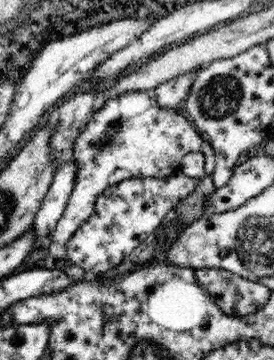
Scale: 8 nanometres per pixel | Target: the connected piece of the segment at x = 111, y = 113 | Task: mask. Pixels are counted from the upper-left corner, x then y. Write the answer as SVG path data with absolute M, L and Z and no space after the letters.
M125 92L105 102L105 108L91 114L75 140L75 186L55 232L49 236L45 270L65 270L65 262L69 260L67 244L71 242L71 236L95 214L95 200L109 186L127 178L175 176L181 172L183 156L191 152L201 152L205 156L205 174L211 176L215 172L215 148L195 130L183 106L163 110L151 92Z

